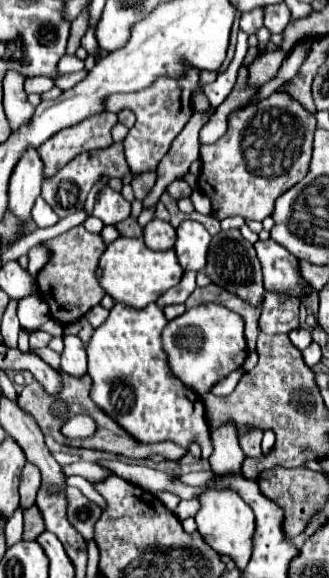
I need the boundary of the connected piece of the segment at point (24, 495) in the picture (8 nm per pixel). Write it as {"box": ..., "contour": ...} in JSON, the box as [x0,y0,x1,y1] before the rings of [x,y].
{"box":[19,461,40,510],"contour":[[[27,461],[21,471],[19,485],[20,507],[23,510],[35,504],[37,491],[40,485],[40,470],[37,466]]]}

